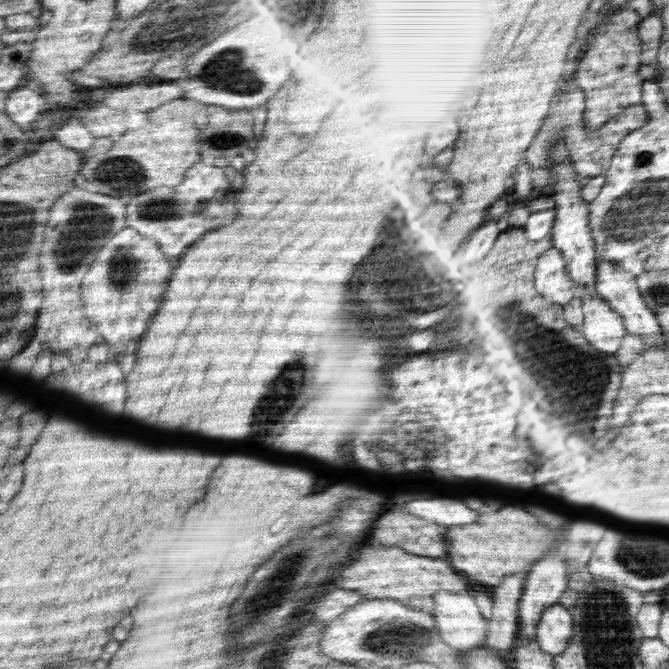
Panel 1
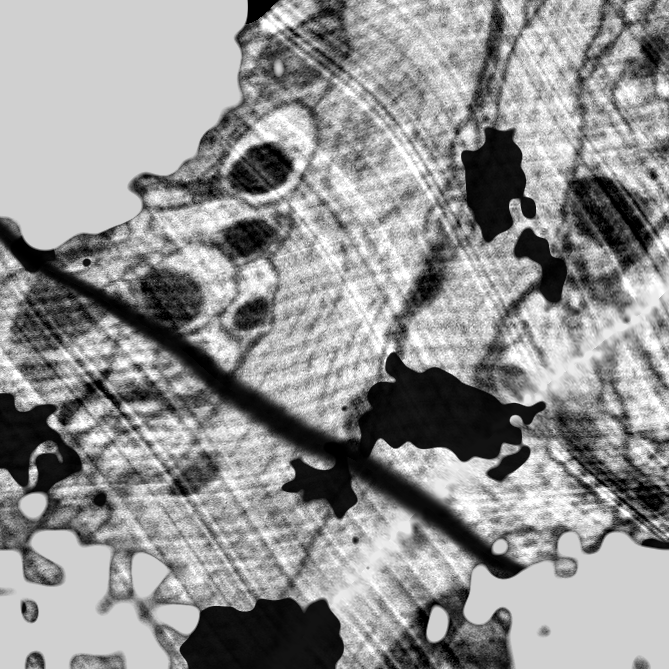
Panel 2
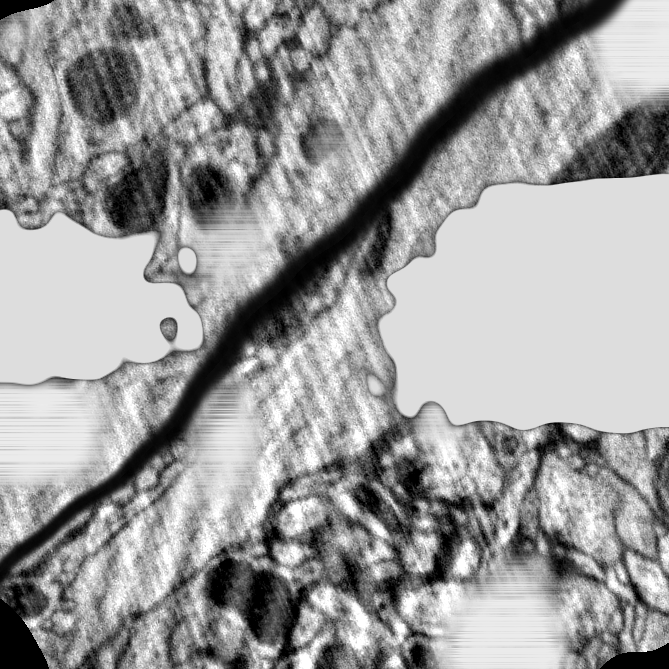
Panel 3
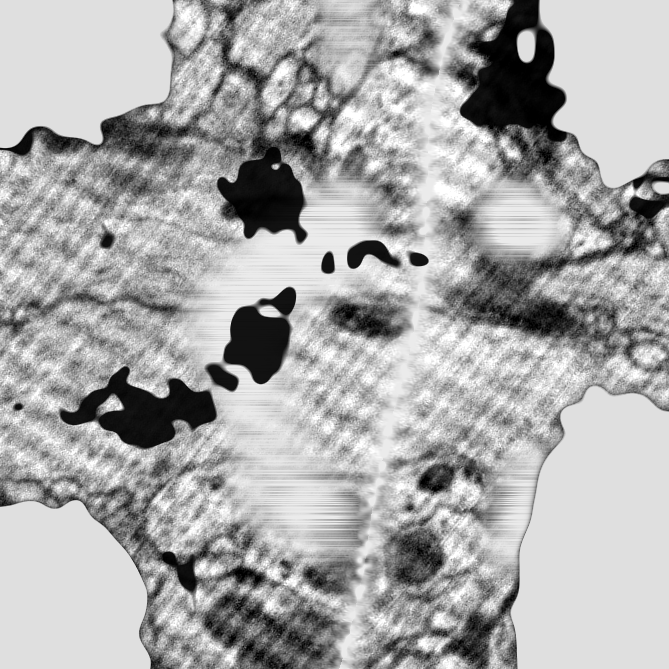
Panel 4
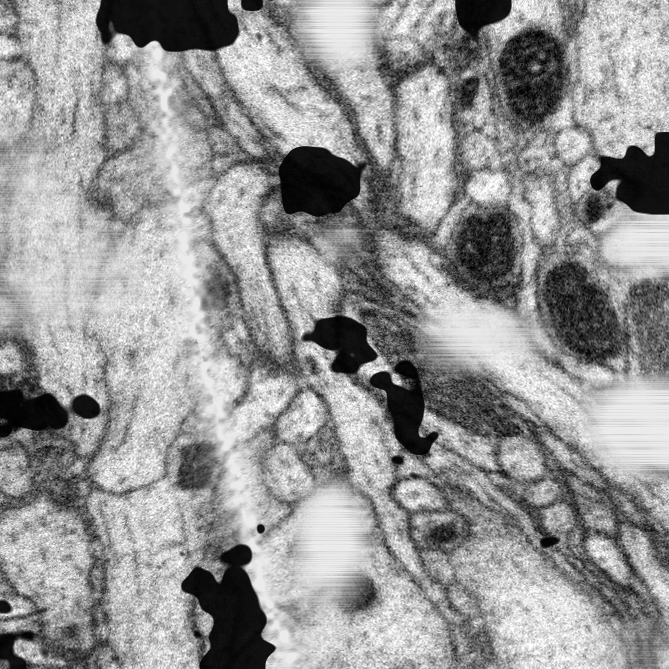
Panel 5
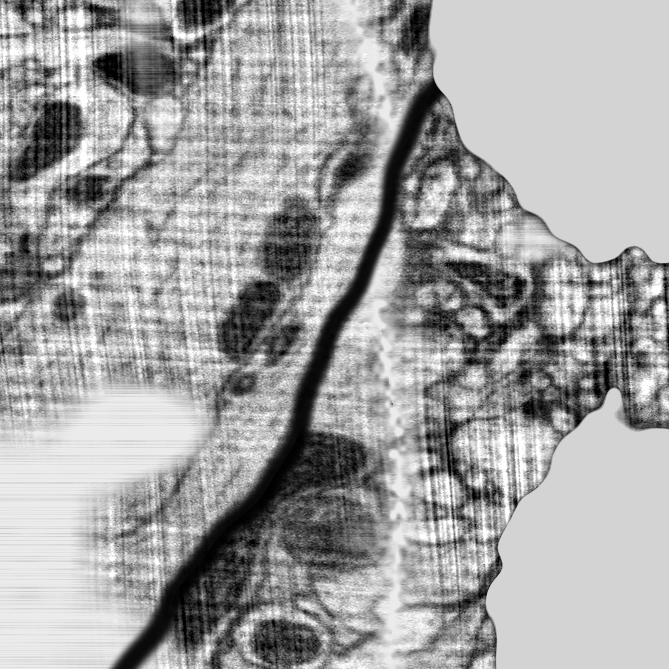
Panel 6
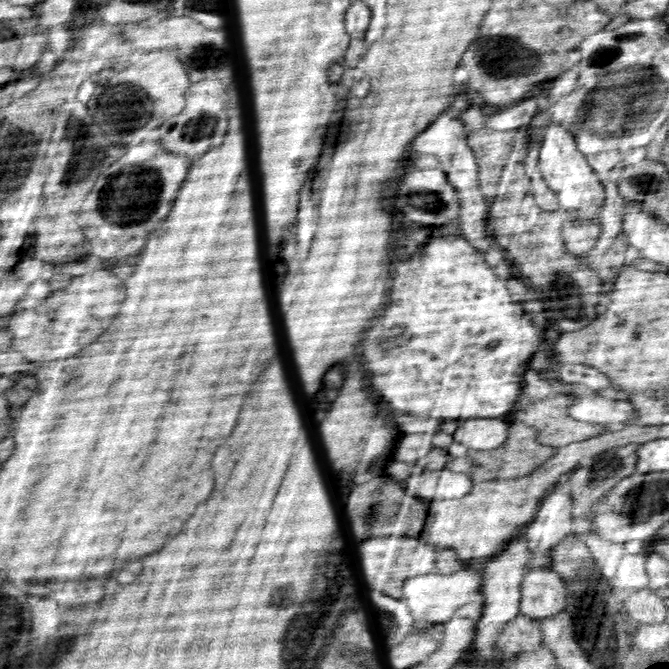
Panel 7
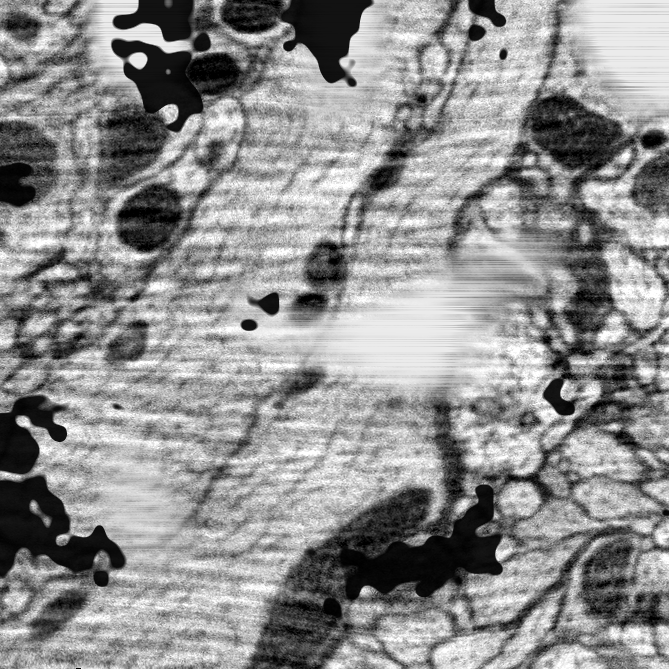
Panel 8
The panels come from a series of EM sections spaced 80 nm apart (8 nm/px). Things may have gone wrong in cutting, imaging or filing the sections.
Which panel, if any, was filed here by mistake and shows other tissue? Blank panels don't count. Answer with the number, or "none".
5

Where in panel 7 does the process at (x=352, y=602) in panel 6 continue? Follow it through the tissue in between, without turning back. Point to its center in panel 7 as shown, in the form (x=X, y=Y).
(x=385, y=563)

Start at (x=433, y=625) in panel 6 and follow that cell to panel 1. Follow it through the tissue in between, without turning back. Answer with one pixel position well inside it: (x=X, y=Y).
(x=460, y=624)

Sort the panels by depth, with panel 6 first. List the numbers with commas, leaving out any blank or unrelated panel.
6, 3, 8, 2, 7, 4, 1

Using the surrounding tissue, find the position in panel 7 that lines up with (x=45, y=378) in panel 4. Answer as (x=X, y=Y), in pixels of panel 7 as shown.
(x=88, y=523)

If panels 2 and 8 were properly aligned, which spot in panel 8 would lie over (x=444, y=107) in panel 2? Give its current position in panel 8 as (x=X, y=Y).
(x=419, y=29)

